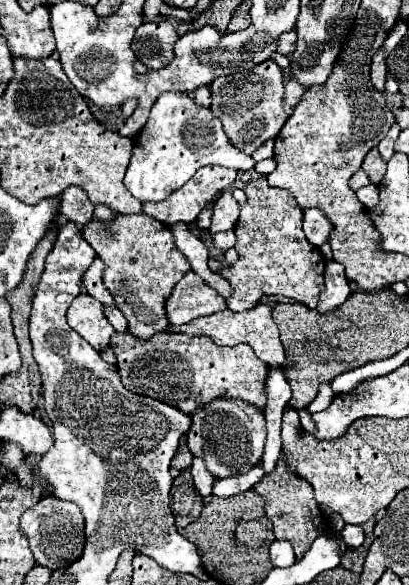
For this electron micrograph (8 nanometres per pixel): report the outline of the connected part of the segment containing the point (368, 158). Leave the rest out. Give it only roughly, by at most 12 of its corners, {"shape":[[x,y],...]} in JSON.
{"shape":[[377,147],[365,155],[361,167],[371,183],[379,183],[387,165]]}

